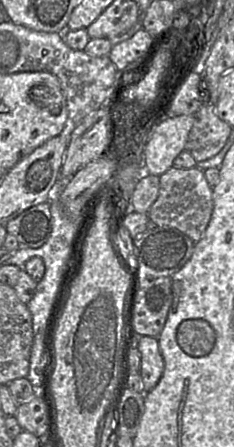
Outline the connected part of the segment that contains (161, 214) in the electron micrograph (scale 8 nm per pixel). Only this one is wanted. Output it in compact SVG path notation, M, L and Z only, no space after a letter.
M197 166L189 169L171 167L159 176L159 194L147 215L151 223L176 229L194 243L202 239L213 211L213 189L209 186L204 170Z

